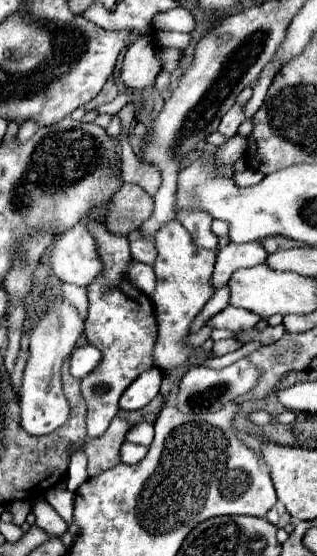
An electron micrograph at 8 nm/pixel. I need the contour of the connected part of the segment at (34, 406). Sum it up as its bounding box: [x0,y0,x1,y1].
[21,300,83,436]

